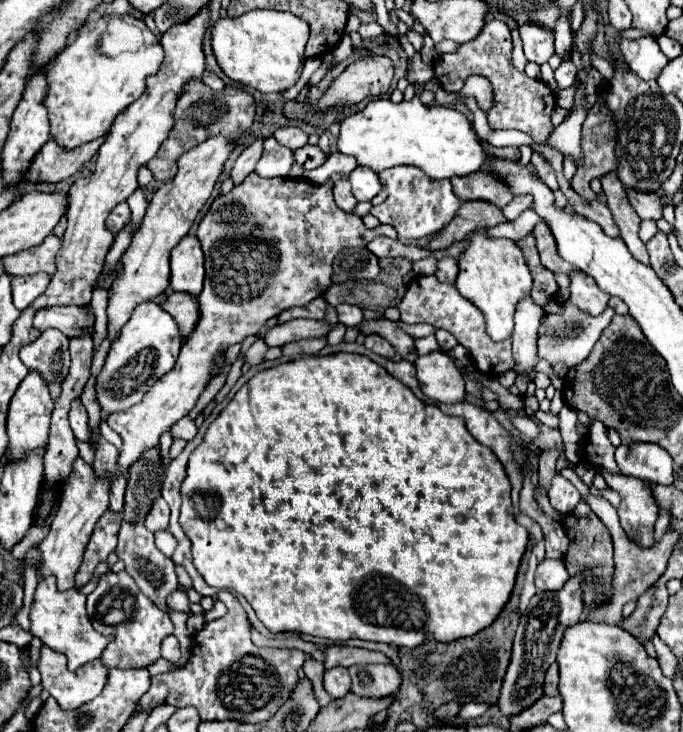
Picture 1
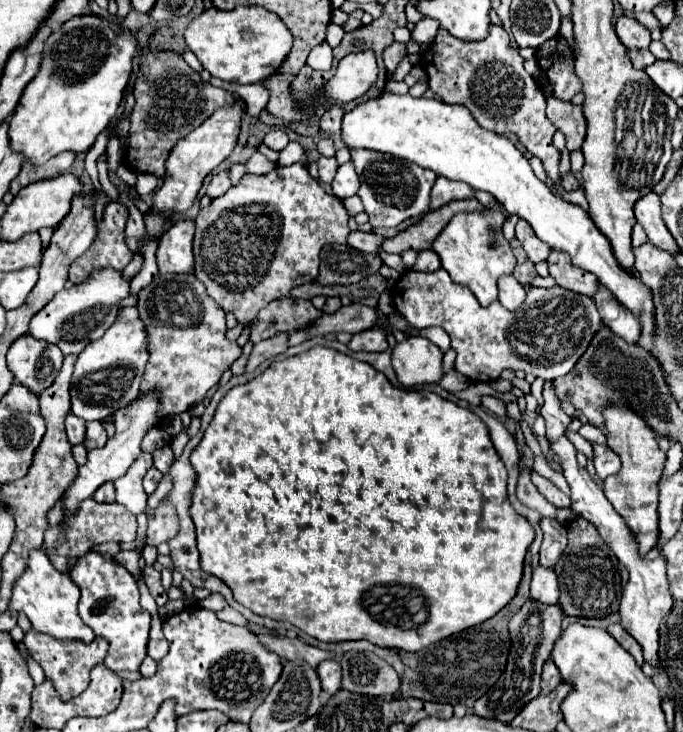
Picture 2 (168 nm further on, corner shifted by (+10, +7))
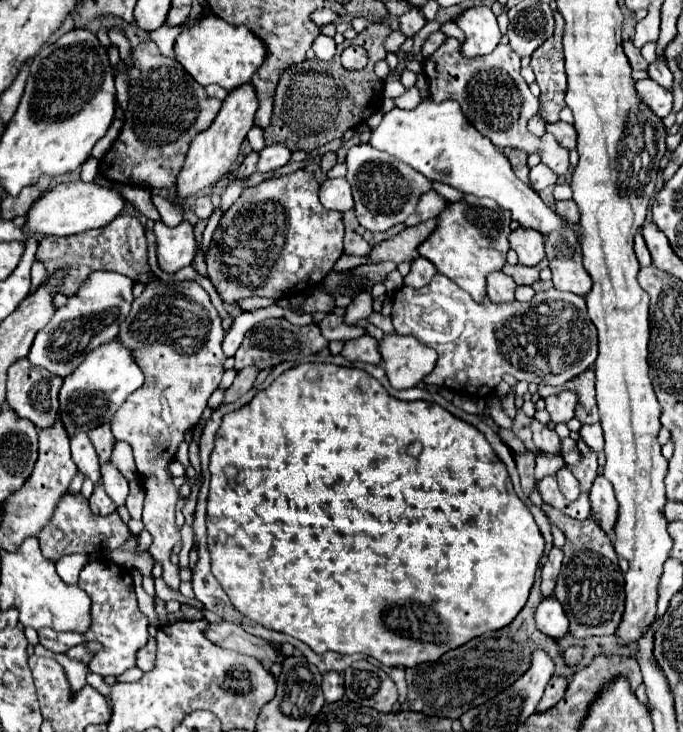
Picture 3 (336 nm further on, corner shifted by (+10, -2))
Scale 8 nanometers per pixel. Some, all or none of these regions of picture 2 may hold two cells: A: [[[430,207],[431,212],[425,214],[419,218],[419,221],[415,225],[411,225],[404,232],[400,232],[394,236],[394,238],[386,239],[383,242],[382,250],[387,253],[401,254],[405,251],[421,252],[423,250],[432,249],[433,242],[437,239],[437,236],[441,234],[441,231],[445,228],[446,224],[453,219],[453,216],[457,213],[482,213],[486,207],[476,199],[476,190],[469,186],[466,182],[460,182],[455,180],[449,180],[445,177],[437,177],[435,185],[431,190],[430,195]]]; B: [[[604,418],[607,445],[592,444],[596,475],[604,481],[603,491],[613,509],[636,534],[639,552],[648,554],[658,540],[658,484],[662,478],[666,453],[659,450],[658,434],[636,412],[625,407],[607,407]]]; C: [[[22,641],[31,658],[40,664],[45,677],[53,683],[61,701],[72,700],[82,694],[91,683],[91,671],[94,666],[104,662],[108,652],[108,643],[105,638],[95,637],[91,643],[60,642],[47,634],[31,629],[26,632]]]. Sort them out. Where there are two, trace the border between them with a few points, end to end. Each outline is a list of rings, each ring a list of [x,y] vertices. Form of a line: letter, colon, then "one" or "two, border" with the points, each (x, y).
A: two, border (475, 198), (452, 199), (431, 210)
B: two, border (608, 444), (620, 458), (621, 465), (615, 473), (603, 480)
C: one

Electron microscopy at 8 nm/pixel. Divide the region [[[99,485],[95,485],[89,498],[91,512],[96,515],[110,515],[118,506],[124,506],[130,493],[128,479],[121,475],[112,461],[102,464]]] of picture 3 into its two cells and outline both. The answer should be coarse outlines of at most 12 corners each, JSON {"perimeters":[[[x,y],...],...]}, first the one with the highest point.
{"perimeters":[[[112,461],[102,464],[99,483],[124,506],[130,493],[128,479]],[[95,485],[88,500],[91,512],[110,515],[116,512],[115,502]]]}

